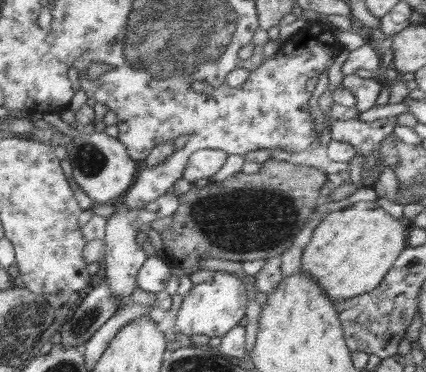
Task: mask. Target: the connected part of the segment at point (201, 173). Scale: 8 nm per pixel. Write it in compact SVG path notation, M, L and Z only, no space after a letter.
M202 149L189 156L183 178L193 183L201 178L211 178L225 164L228 154L216 149Z

